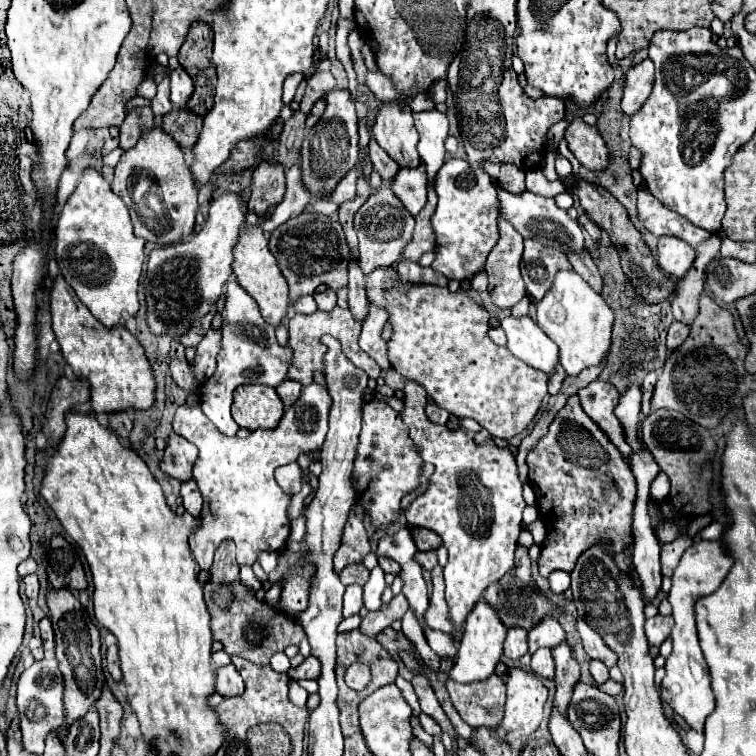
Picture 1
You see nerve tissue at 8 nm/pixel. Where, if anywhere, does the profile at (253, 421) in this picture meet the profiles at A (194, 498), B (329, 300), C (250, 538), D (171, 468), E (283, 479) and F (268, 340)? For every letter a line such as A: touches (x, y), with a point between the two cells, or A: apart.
A: apart
B: apart
C: touches (272, 428)
D: apart
E: apart
F: touches (233, 397)

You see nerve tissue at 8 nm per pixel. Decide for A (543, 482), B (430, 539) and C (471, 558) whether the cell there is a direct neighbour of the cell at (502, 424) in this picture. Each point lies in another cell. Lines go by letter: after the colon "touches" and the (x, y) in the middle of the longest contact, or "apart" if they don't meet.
A: apart
B: apart
C: touches (421, 384)

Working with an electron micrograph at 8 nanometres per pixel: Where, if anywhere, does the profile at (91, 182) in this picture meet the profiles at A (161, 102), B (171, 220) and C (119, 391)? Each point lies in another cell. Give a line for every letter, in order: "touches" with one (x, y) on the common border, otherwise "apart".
A: apart
B: touches (128, 211)
C: touches (86, 305)

